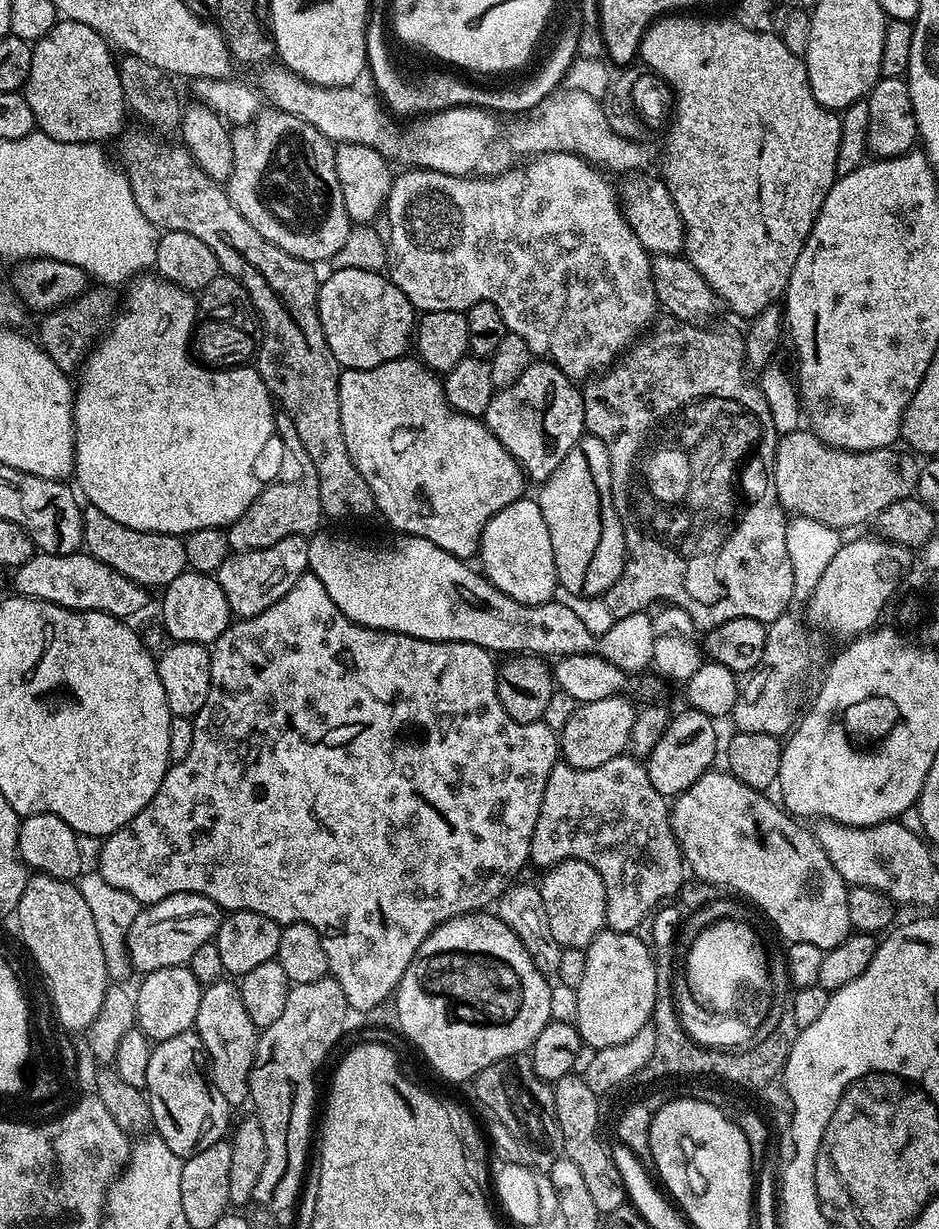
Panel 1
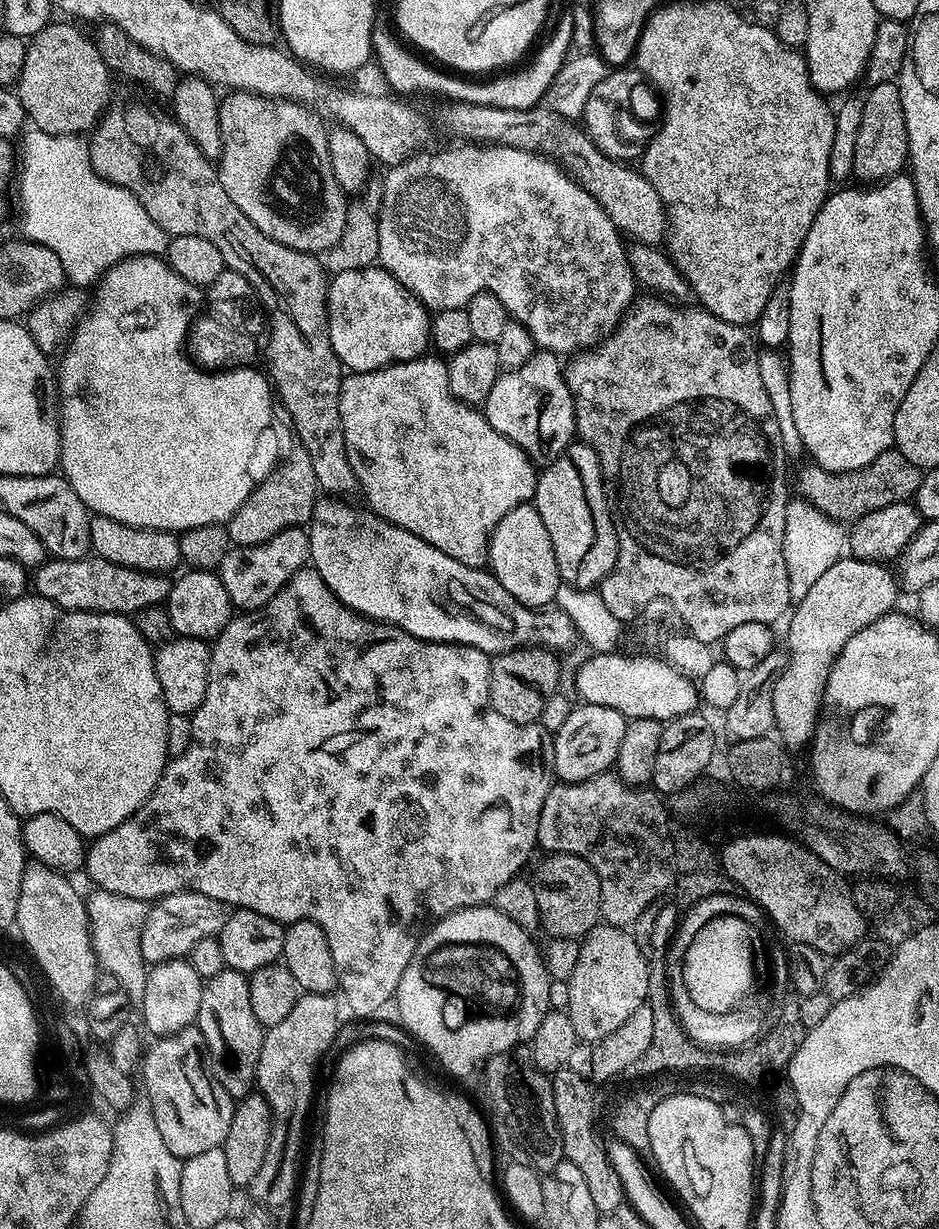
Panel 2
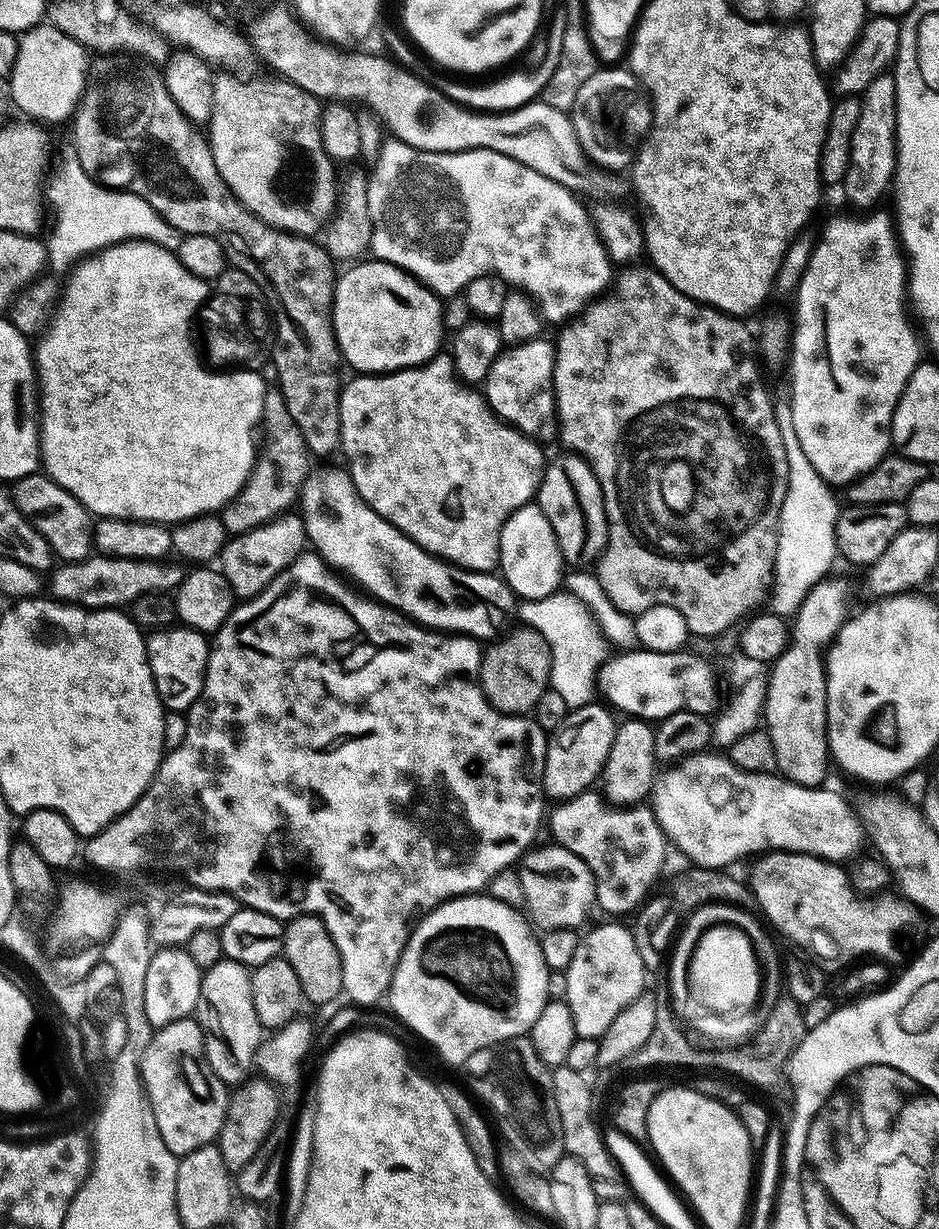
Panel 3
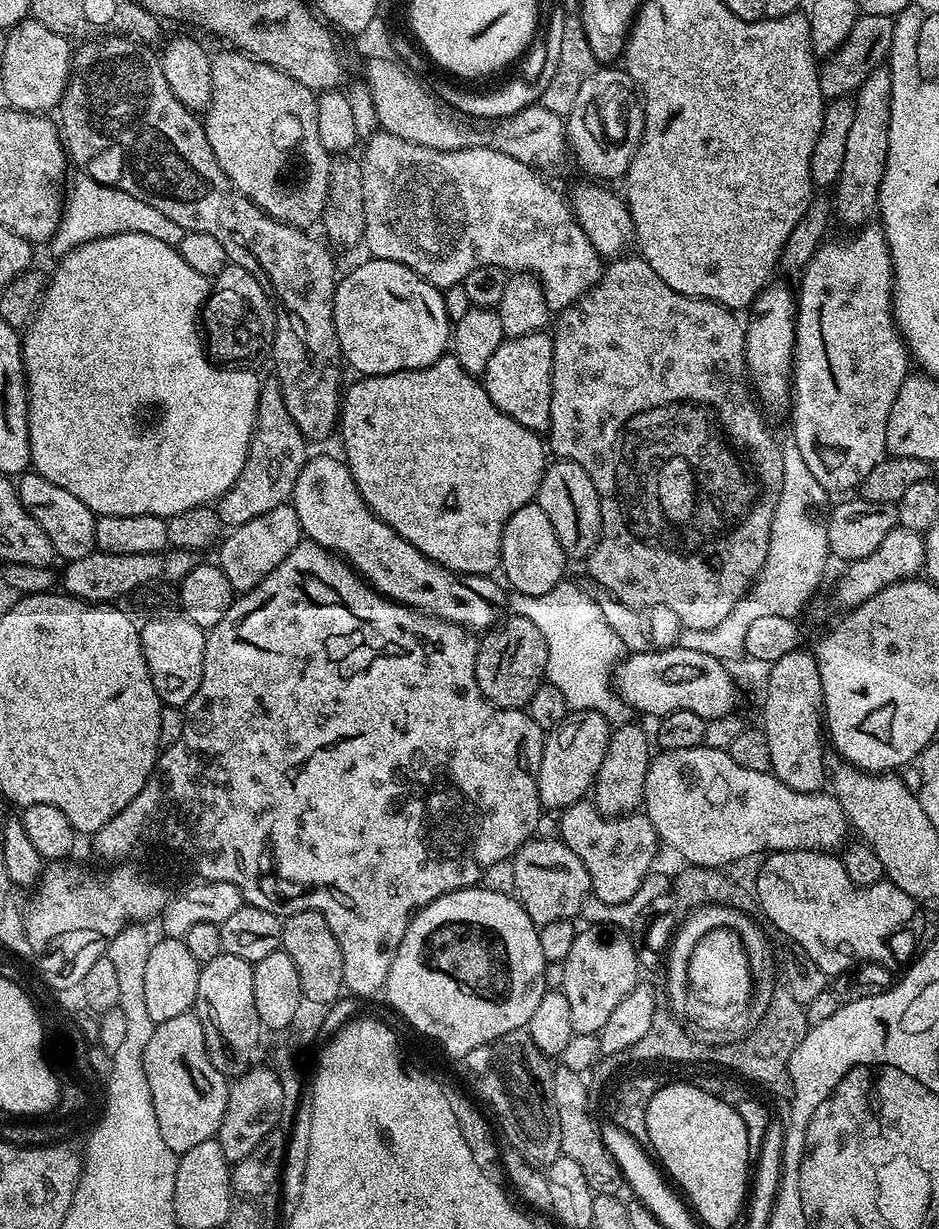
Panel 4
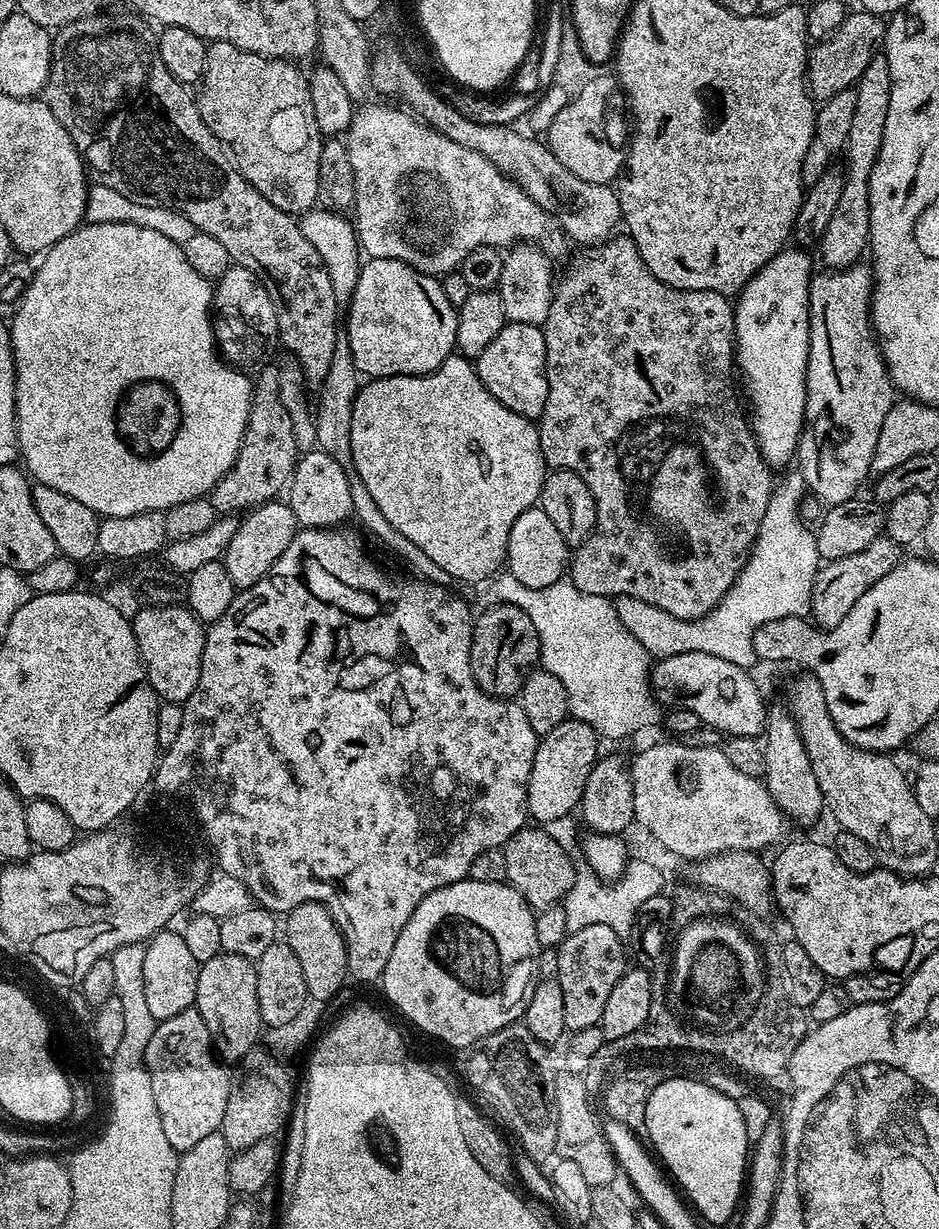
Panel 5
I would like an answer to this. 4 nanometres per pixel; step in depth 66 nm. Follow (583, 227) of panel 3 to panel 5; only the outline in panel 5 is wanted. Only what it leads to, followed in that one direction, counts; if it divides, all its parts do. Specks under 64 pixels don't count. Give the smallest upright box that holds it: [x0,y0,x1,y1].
[346,103,566,278]

